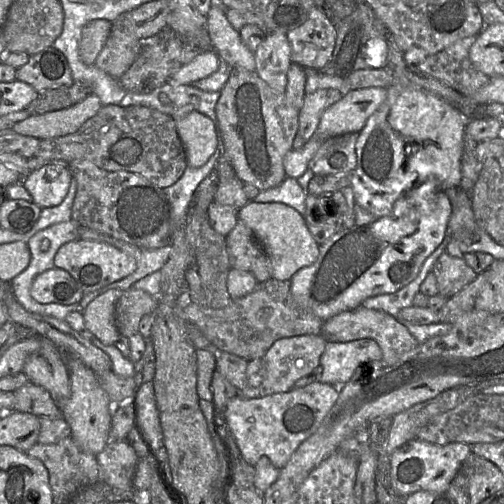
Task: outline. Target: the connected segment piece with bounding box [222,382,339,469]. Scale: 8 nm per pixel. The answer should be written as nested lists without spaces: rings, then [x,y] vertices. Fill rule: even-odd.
[[[314,382],[302,388],[291,389],[284,393],[255,399],[246,399],[237,394],[229,400],[222,416],[243,458],[248,464],[255,467],[262,457],[268,457],[273,466],[282,469],[299,445],[318,429],[337,401],[338,396],[338,386],[321,382]]]

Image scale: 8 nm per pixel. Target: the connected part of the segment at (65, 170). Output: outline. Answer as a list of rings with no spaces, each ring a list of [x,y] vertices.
[[[43,165],[23,176],[22,184],[40,208],[59,205],[67,195],[73,176],[69,167]]]

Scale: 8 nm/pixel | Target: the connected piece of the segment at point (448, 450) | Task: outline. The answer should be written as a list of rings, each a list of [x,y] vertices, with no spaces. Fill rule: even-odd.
[[[418,439],[408,441],[390,455],[391,485],[403,498],[418,491],[446,492],[470,453],[470,445],[466,443],[453,442],[440,446]]]

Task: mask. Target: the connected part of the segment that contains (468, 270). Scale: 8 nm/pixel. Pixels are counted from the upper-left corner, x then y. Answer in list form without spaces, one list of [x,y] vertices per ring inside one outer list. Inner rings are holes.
[[[447,251],[437,259],[432,271],[437,278],[439,294],[447,299],[459,293],[478,276],[463,257]]]

